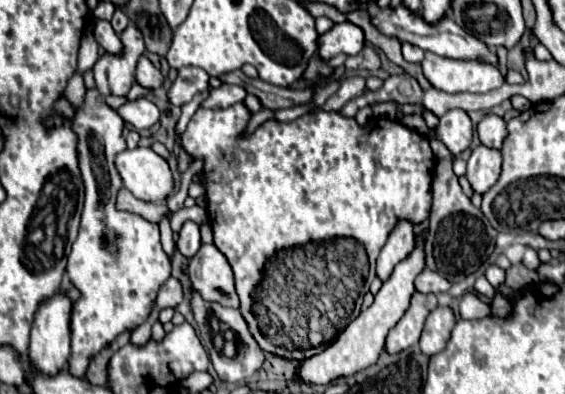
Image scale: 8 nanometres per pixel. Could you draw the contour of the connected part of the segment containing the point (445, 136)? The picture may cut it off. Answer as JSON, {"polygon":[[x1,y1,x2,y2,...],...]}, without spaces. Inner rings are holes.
{"polygon":[[465,110,445,112,439,118,439,126,429,130,429,138,443,142,453,156,469,148,471,136,473,136,473,126]]}

